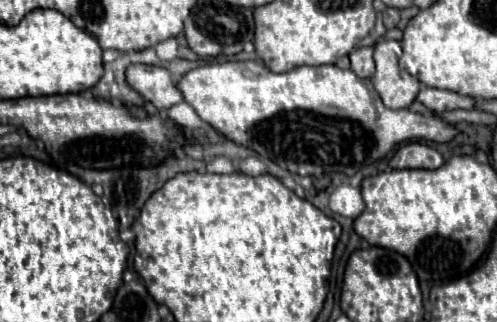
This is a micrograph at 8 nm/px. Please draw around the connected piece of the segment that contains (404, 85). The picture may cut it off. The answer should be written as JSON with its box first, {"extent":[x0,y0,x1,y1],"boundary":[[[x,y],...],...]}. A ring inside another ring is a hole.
{"extent":[372,40,420,108],"boundary":[[[380,40],[374,46],[376,74],[372,84],[386,108],[408,108],[420,92],[420,82],[398,66],[398,44],[394,40]]]}

